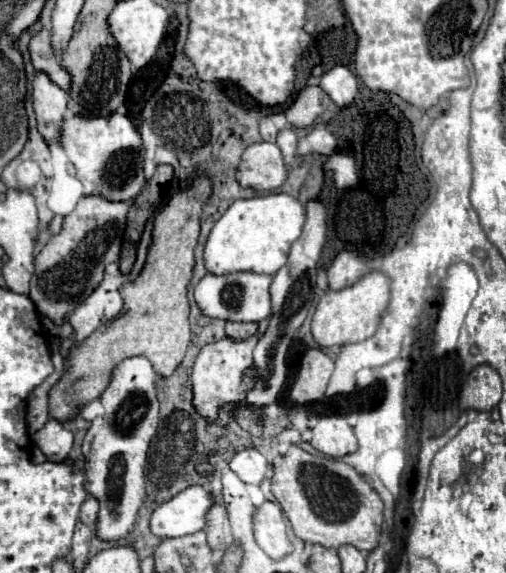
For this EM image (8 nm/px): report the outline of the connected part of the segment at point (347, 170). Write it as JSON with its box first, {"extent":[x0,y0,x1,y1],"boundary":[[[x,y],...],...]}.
{"extent":[328,153,360,189],"boundary":[[[342,153],[330,155],[328,167],[334,171],[336,185],[346,185],[346,189],[348,189],[348,187],[354,187],[360,181],[354,159],[348,157],[348,155],[342,155]]]}

